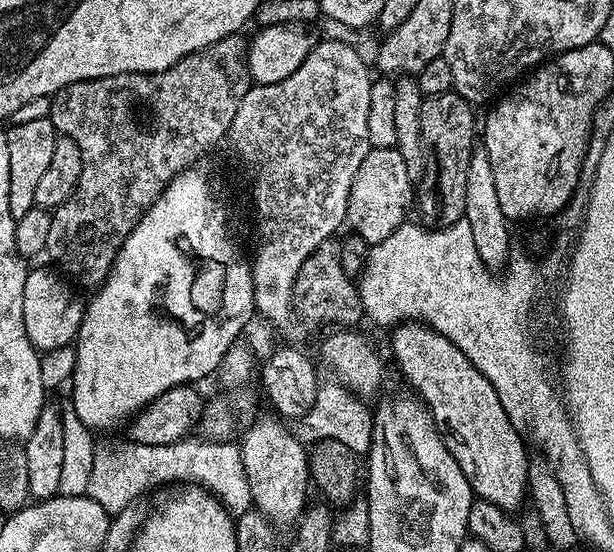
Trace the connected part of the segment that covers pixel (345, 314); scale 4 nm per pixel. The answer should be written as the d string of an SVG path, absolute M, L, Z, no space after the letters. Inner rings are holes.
M338 238L326 239L317 245L317 249L313 249L313 253L309 253L309 257L305 257L305 265L301 265L295 278L293 307L297 315L311 323L335 323L331 325L351 329L359 325L359 322L364 322L365 316L358 286L352 276L341 269L339 244Z

